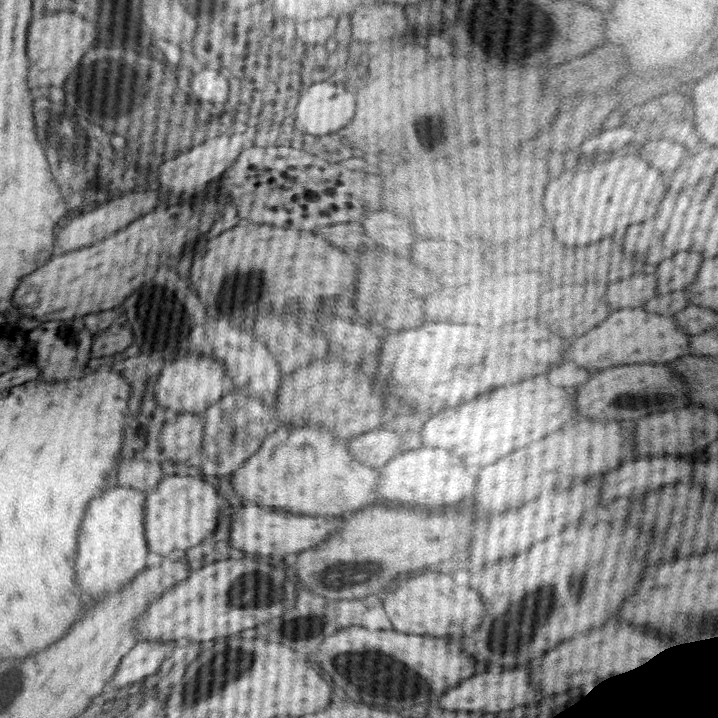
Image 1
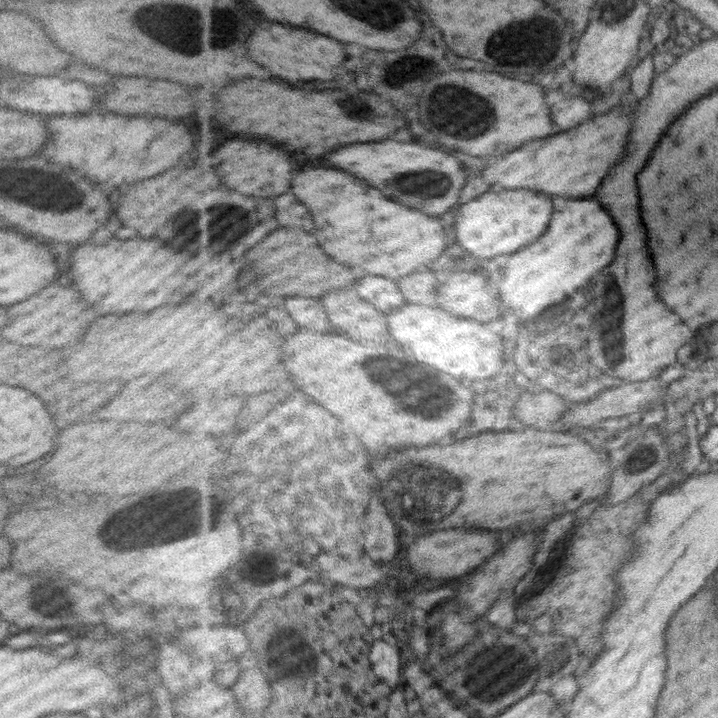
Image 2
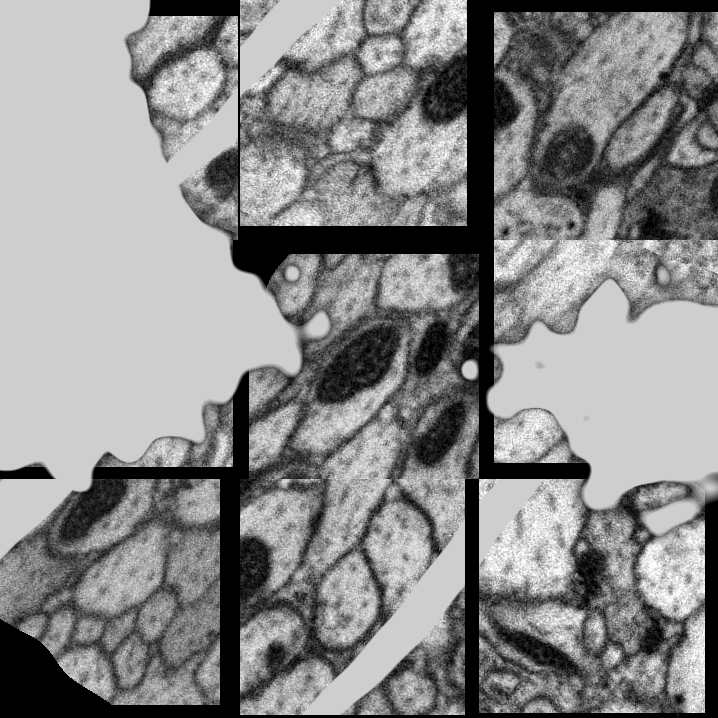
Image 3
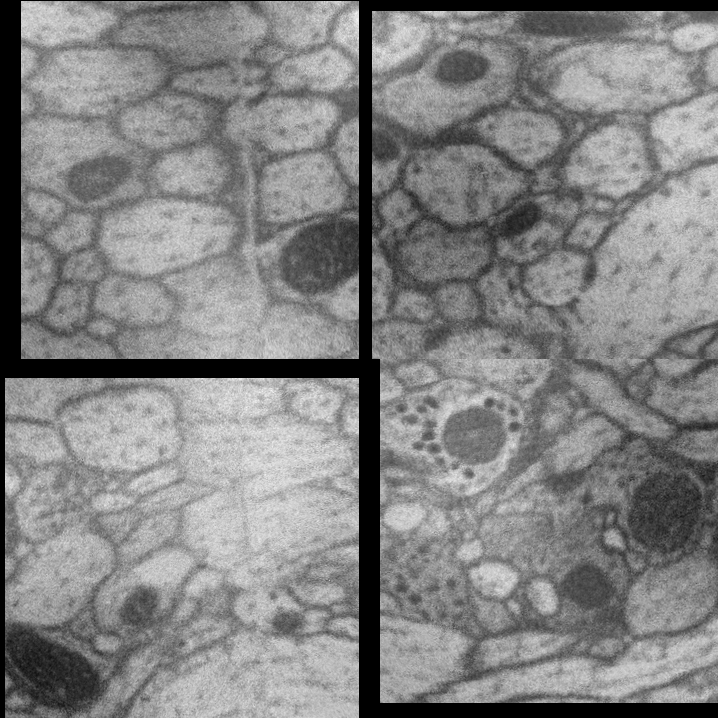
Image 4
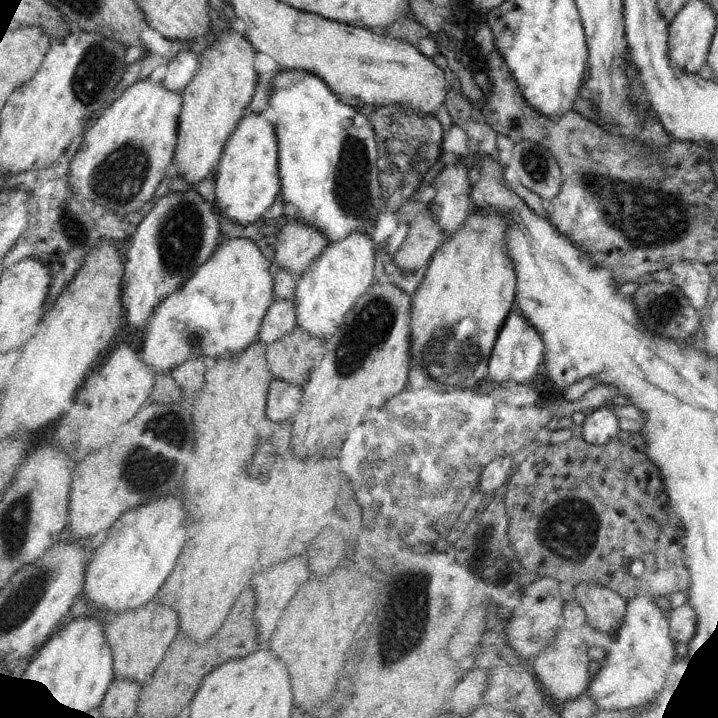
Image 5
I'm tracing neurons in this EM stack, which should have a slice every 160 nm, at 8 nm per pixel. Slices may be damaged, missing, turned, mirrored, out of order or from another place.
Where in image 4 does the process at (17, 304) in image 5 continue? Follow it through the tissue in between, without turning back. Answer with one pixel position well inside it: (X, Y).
(377, 37)

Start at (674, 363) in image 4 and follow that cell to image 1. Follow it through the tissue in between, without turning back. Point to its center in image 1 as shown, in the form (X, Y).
(61, 352)

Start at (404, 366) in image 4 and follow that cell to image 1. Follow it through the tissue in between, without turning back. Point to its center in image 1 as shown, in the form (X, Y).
(344, 236)

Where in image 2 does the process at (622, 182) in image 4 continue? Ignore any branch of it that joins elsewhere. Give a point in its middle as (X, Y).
(503, 223)

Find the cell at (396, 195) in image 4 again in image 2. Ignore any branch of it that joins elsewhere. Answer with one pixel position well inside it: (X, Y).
(291, 213)

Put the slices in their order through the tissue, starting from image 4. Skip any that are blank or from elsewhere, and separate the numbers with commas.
4, 1, 3, 2, 5

